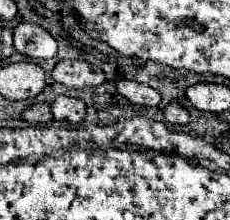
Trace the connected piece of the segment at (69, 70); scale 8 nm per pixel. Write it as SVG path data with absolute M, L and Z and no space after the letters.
M60 61L54 71L52 71L54 81L74 87L74 89L84 89L84 87L96 87L106 81L106 75L100 69L94 69L86 61Z

